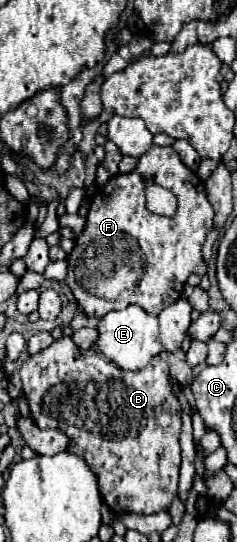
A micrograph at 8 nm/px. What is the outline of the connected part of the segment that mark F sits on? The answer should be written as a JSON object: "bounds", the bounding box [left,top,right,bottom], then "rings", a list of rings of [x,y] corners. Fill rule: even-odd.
{"bounds":[66,146,214,318],"rings":[[[152,146],[146,154],[140,156],[134,172],[116,174],[114,178],[110,178],[108,184],[104,184],[96,192],[90,204],[86,228],[82,236],[76,238],[76,246],[68,256],[66,276],[66,284],[76,296],[80,310],[86,316],[102,318],[112,310],[120,310],[128,304],[138,304],[148,314],[158,316],[164,308],[168,308],[182,296],[182,288],[190,274],[206,274],[206,264],[202,260],[202,244],[206,240],[206,234],[212,230],[212,216],[214,210],[206,198],[204,182],[198,178],[198,174],[184,166],[184,162],[172,146]],[[144,178],[152,178],[156,184],[174,192],[174,196],[178,198],[178,210],[174,218],[156,216],[146,210]],[[126,244],[140,246],[144,258],[142,278],[130,292],[124,292],[122,296],[118,292],[102,292],[100,286],[104,278],[98,276],[98,272],[92,272],[92,278],[88,280],[88,254],[98,252],[100,248],[126,248]],[[88,282],[92,282],[96,294],[88,292]]]}

